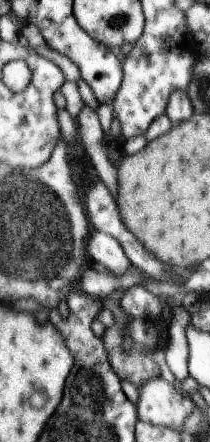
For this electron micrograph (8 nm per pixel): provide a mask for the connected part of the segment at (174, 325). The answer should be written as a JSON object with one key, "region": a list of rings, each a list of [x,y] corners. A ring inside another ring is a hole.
{"region":[[[182,305],[170,310],[173,316],[169,318],[169,337],[166,344],[167,362],[173,374],[179,381],[190,376],[189,360],[189,339],[187,338],[187,328],[192,322],[192,316]]]}

